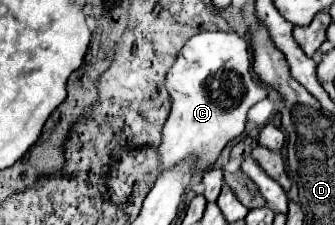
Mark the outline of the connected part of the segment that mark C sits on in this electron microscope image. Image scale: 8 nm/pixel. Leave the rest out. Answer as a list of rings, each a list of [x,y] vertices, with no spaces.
[[[201,32],[193,36],[167,74],[167,90],[173,106],[163,126],[161,168],[177,164],[185,156],[197,160],[195,170],[209,168],[223,146],[243,134],[249,108],[267,98],[267,88],[253,72],[251,44],[237,32]]]

